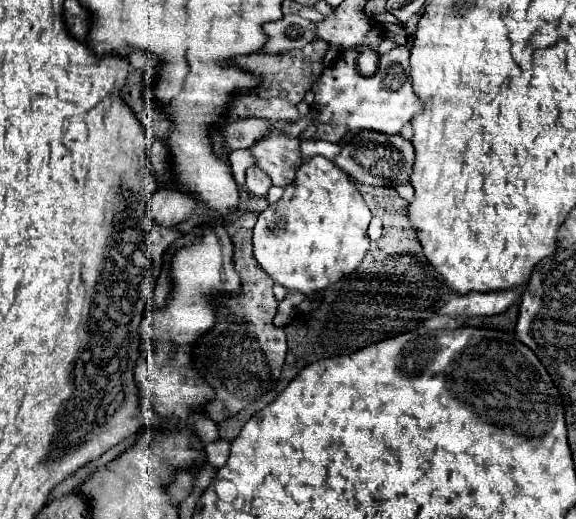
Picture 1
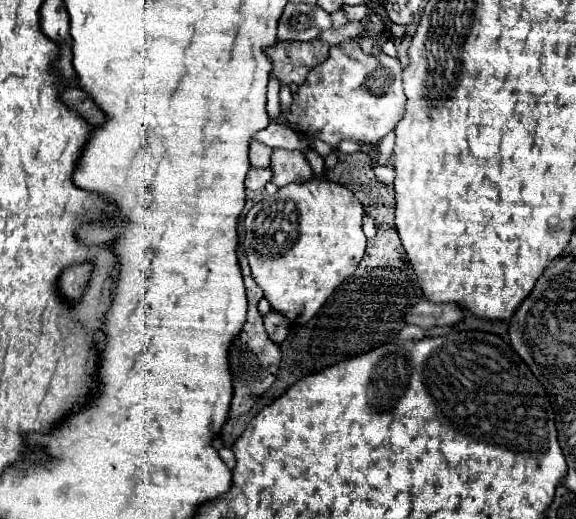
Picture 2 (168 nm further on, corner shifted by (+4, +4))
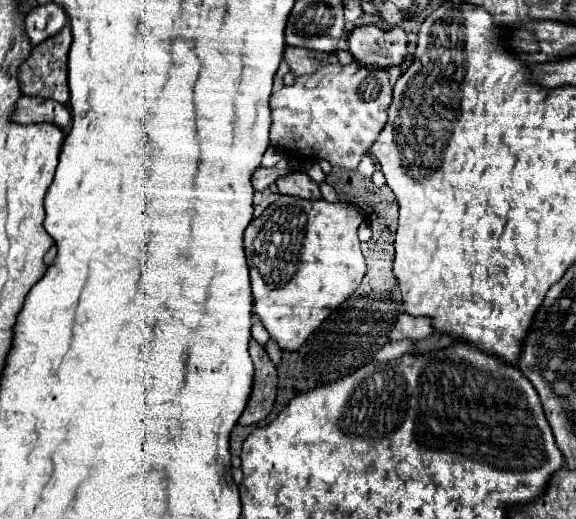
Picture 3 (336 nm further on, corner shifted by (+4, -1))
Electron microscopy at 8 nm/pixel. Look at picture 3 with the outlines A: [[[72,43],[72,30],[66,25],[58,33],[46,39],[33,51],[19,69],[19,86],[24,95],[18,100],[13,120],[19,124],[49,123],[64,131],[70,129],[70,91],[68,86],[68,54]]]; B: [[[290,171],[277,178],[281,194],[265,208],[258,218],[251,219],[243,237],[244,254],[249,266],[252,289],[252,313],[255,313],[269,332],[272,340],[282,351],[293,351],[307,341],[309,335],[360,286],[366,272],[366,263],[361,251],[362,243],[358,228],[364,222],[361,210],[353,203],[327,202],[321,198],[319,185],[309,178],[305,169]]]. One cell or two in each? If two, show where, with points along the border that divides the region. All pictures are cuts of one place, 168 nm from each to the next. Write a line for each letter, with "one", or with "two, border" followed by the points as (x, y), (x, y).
A: two, border (23, 95), (49, 98), (68, 105)
B: two, border (281, 194), (289, 194), (301, 198), (320, 198)

